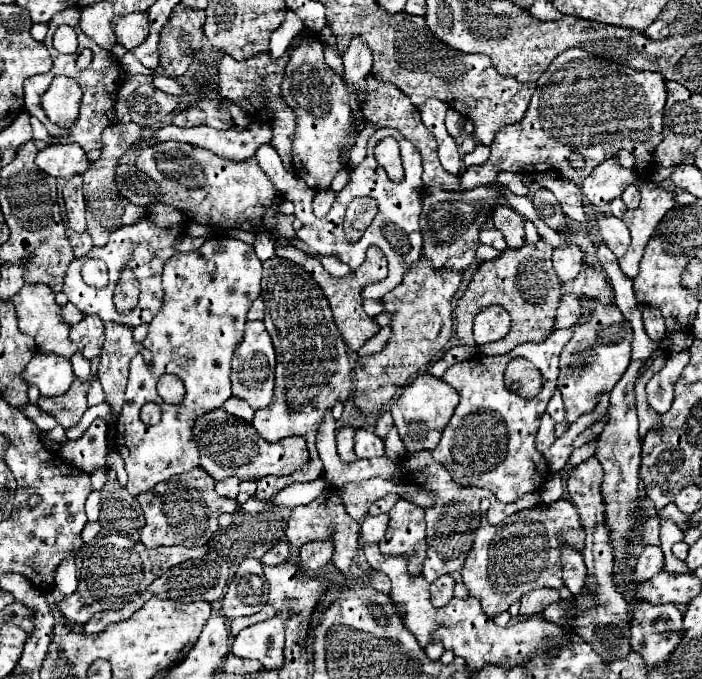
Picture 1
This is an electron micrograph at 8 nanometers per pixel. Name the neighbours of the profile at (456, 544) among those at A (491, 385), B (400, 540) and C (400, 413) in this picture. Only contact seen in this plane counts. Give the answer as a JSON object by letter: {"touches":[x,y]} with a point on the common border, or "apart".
{"A":{"touches":[451,475]},"B":{"touches":[426,539]},"C":{"touches":[418,450]}}

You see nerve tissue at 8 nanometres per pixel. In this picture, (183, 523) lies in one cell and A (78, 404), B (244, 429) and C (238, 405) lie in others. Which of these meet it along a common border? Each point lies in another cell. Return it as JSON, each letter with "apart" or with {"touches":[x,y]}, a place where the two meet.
{"A":"apart","B":{"touches":[207,473]},"C":"apart"}

